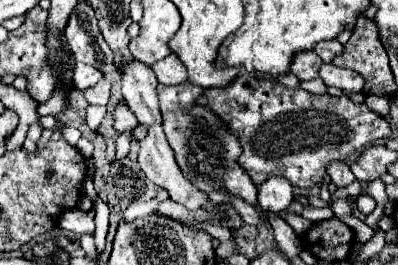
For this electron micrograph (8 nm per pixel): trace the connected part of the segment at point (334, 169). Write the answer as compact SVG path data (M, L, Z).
M331 162L331 164L327 166L327 174L331 176L331 180L333 180L333 184L335 184L337 188L343 188L343 186L347 186L347 184L351 184L351 182L355 180L353 172L345 172L345 170L349 170L345 162Z

